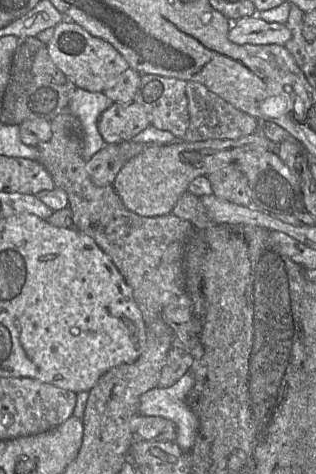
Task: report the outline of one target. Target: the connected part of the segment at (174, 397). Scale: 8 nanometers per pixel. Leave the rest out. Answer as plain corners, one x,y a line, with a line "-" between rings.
191,372
183,375
174,385
167,388
153,388
140,397
141,416
159,416
172,421
177,428
175,442
190,452
199,429
199,419
186,403
186,396
194,386

